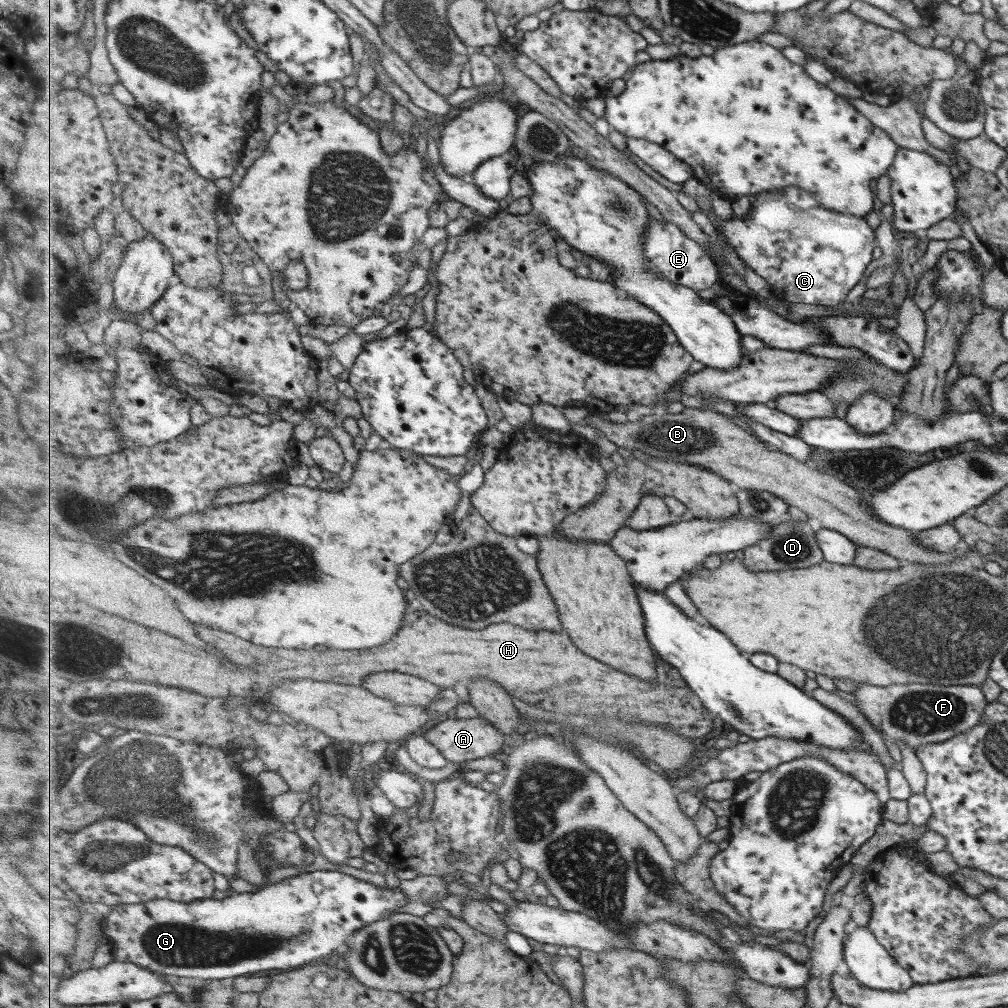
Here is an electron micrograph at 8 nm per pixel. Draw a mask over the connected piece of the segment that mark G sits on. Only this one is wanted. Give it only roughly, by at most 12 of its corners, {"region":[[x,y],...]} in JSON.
{"region":[[332,870],[119,904],[120,960],[232,980],[345,948],[406,906]]}

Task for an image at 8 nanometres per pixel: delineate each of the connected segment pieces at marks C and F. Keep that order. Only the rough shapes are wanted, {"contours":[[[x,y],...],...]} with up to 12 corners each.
{"contours":[[[796,186],[719,219],[778,299],[834,306],[877,246]],[[857,683],[872,726],[912,750],[976,726],[981,685]]]}

